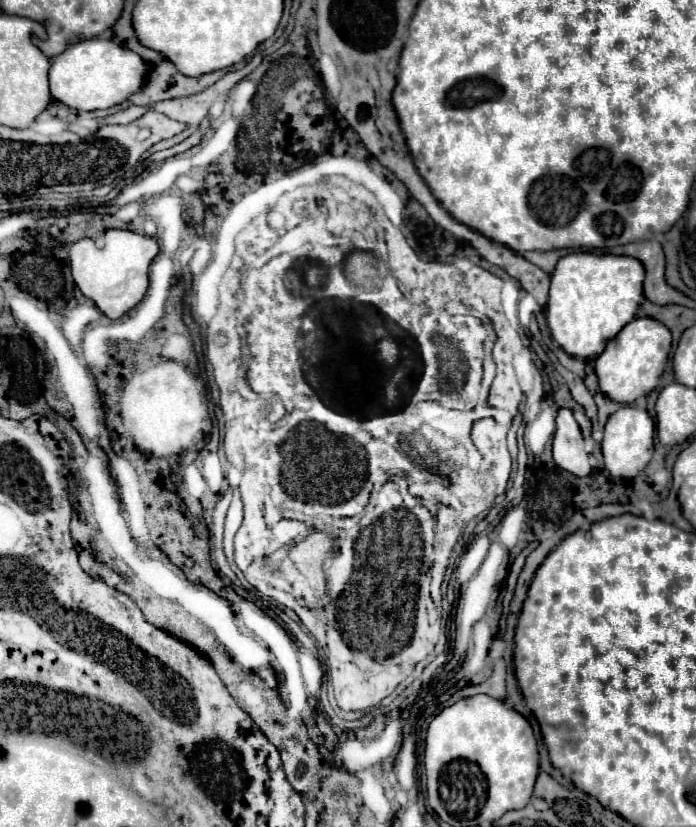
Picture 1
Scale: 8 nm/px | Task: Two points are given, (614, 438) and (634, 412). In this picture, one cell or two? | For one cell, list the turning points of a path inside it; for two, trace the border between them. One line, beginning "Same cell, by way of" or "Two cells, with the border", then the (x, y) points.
Same cell, by way of (615, 438), (622, 428)

